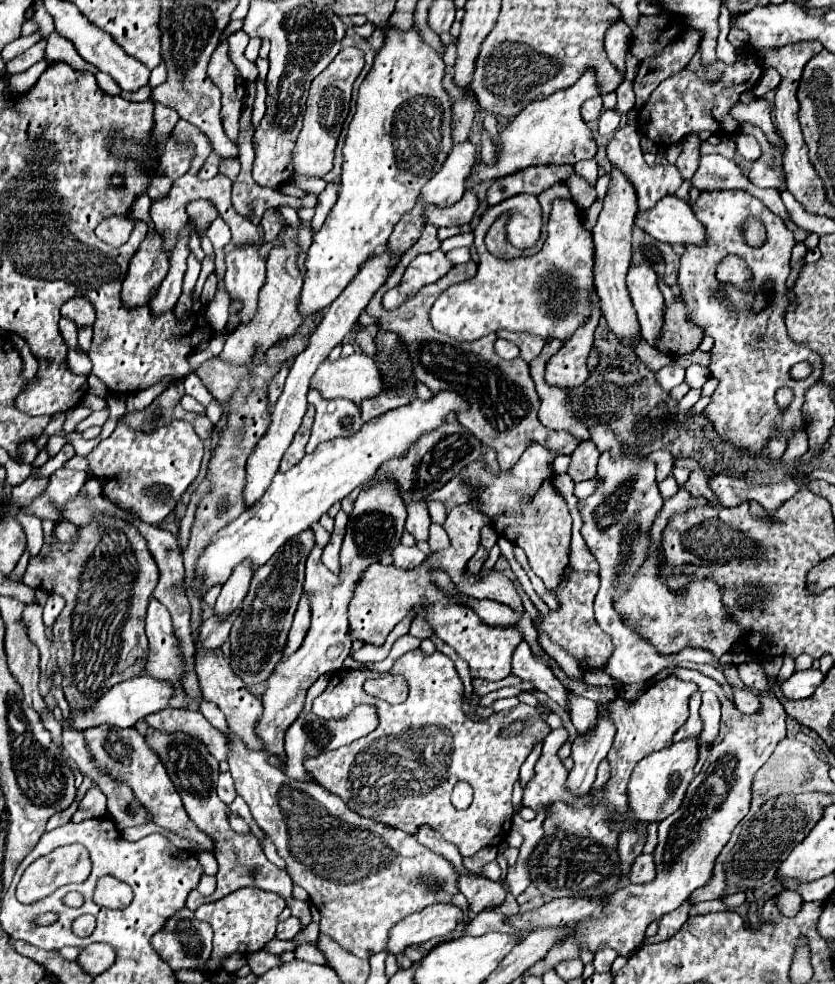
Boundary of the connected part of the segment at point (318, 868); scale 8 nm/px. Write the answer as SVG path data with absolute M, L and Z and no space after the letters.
M201 699L199 711L215 729L221 729L221 733L229 737L229 743L233 745L233 753L229 755L229 767L237 795L245 799L245 803L251 807L257 825L273 841L279 857L285 859L291 879L309 893L311 903L319 909L321 933L329 935L345 951L353 953L359 959L369 959L371 955L385 949L389 929L395 923L429 905L451 903L453 895L459 893L457 889L459 877L453 865L447 859L437 857L433 851L421 845L413 835L357 815L339 797L321 789L321 785L287 777L279 767L267 761L265 753L253 751L239 737L233 737L233 733L229 733L225 715L211 701L207 703L205 699Z

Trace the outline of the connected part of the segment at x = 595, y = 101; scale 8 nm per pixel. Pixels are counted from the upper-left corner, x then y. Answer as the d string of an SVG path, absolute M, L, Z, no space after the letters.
M593 97L589 101L585 101L585 105L581 107L581 115L583 115L583 121L593 121L601 115L601 109L603 109L603 101L601 97Z

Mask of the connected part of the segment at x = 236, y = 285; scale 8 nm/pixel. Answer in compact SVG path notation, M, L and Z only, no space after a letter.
M257 225L257 229L259 229L259 241L257 243L253 243L253 245L237 245L237 249L227 253L227 257L225 257L225 263L227 263L227 273L225 273L227 293L233 299L243 301L243 309L239 313L241 323L249 321L257 313L257 295L259 295L259 289L265 283L265 257L259 255L259 247L265 241L263 241L263 233L261 233L261 225Z

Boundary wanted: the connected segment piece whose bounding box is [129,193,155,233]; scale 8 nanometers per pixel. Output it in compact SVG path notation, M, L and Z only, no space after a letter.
M143 193L141 197L137 197L137 201L133 201L133 205L129 207L129 215L135 217L135 219L143 219L147 225L149 225L149 233L155 231L155 225L153 221L149 219L149 205L151 205L151 199L147 193Z

